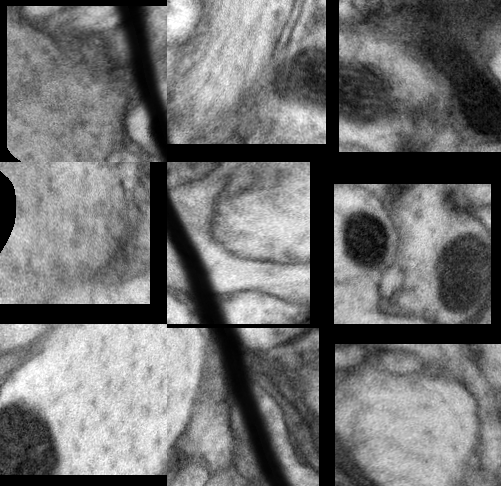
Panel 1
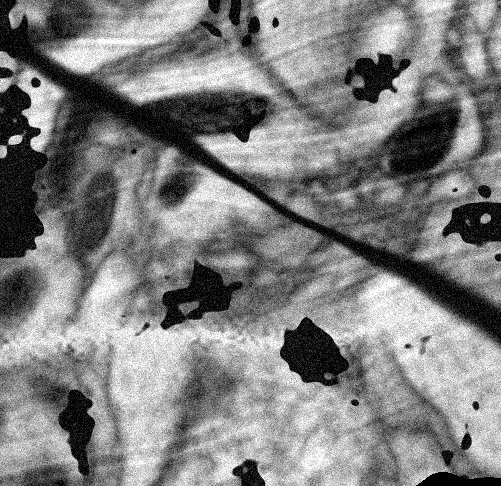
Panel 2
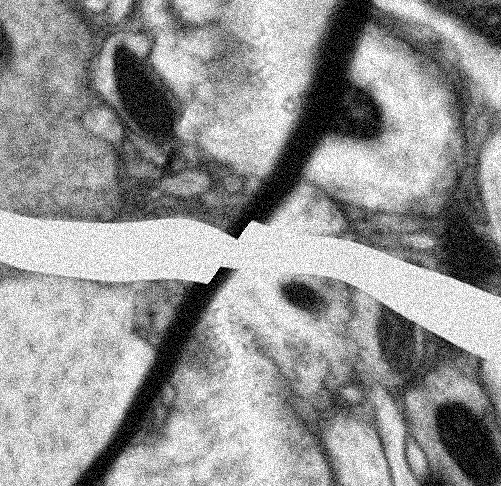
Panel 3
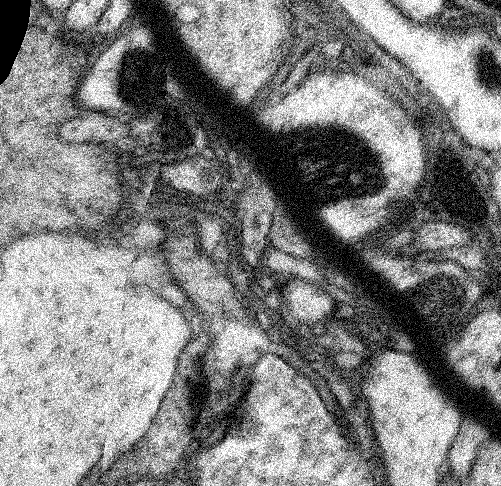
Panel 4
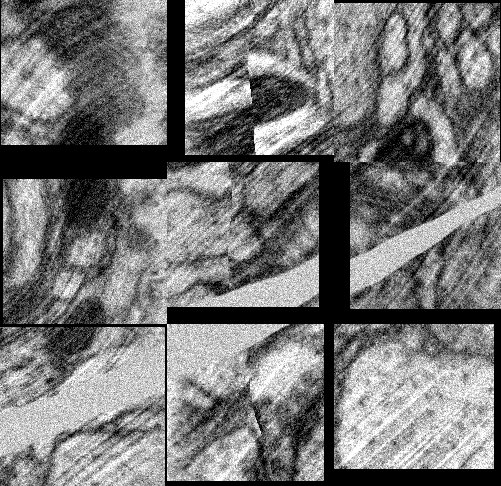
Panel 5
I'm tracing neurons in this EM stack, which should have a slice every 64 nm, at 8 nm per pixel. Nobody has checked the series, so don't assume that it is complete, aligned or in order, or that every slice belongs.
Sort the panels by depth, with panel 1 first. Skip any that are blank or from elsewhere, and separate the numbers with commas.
1, 5, 4, 2, 3

